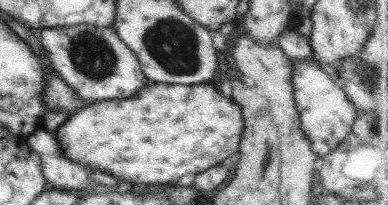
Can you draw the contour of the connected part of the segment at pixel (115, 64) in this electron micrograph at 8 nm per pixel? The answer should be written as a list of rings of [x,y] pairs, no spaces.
[[[80,23],[73,27],[43,28],[37,34],[46,56],[51,61],[52,68],[81,99],[108,100],[121,99],[121,97],[125,99],[135,95],[142,87],[153,83],[145,77],[136,54],[121,41],[112,25],[97,27],[89,23]]]

